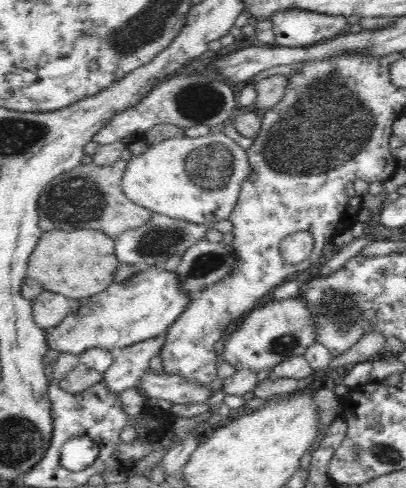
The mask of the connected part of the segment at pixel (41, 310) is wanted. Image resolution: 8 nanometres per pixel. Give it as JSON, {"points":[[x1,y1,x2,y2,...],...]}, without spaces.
{"points":[[44,291,32,301,32,312,35,323,44,330,59,325,70,311,71,301,63,295]]}

